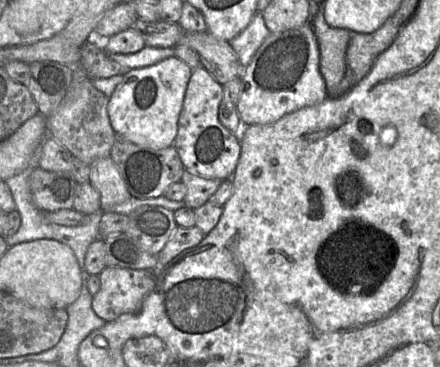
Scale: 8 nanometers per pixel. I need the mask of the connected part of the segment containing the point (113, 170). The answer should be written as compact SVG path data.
M111 157L99 158L90 166L89 183L100 193L100 211L111 211L114 206L130 199L126 183Z

